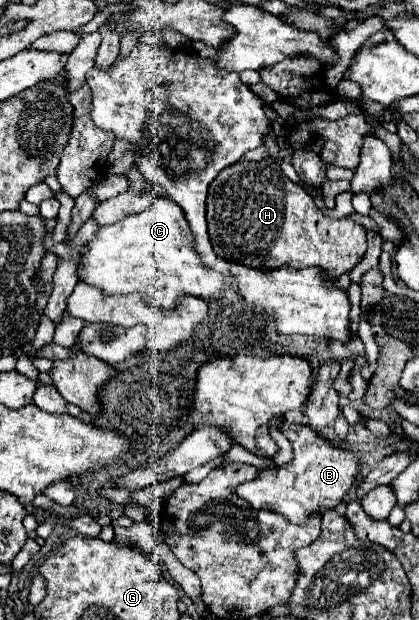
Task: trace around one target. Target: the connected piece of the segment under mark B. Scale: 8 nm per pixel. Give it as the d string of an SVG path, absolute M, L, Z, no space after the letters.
M282 423L280 431L292 443L294 459L284 467L258 469L258 477L250 483L238 485L236 493L254 509L270 509L282 513L292 523L306 523L312 513L318 513L322 509L334 509L344 501L350 487L356 483L360 463L352 451L332 447L326 439L316 435L306 425Z

